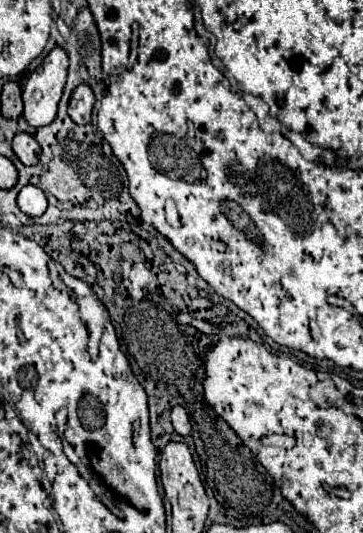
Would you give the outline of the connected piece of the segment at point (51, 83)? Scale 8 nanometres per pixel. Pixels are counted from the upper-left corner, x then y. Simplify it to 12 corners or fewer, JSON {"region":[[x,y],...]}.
{"region":[[55,47],[23,87],[23,117],[45,127],[57,117],[69,55]]}

